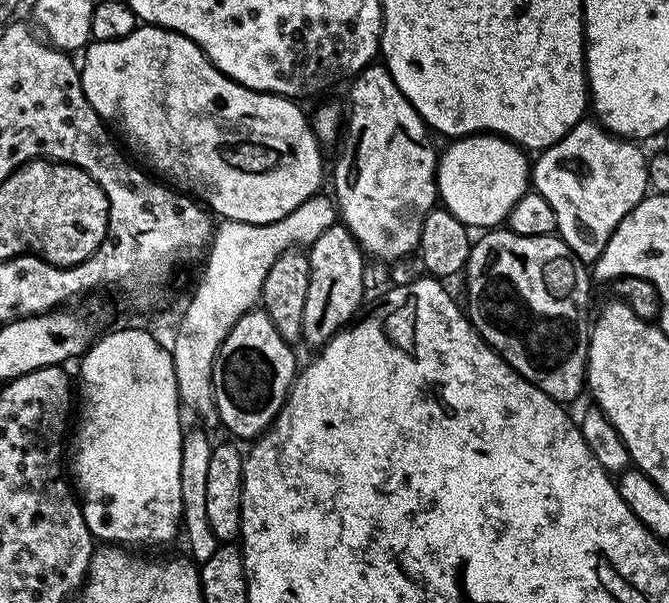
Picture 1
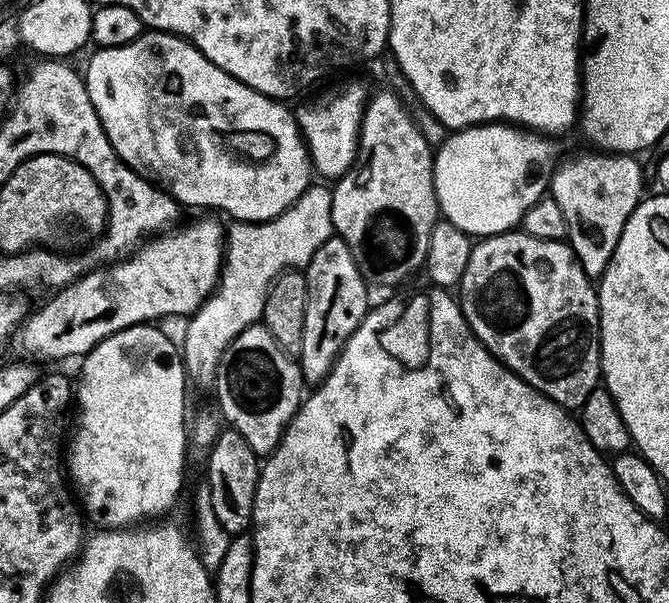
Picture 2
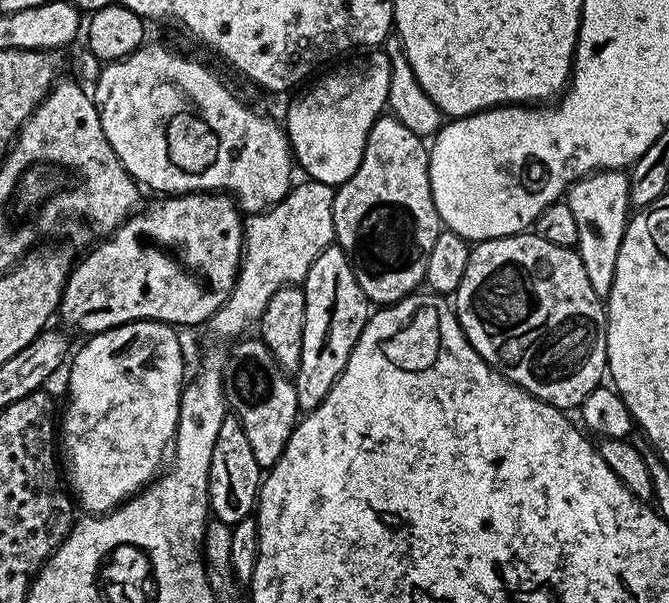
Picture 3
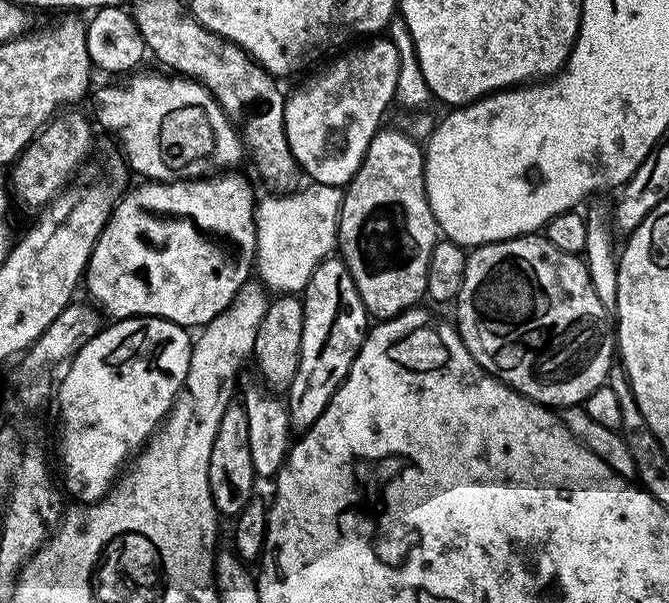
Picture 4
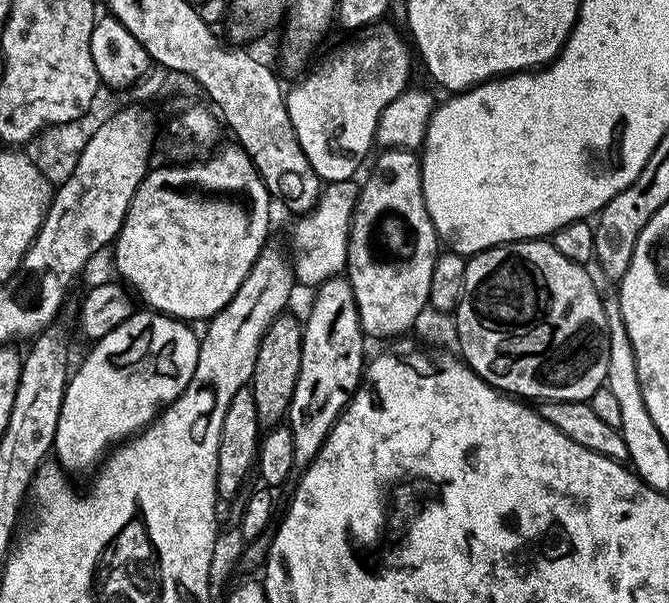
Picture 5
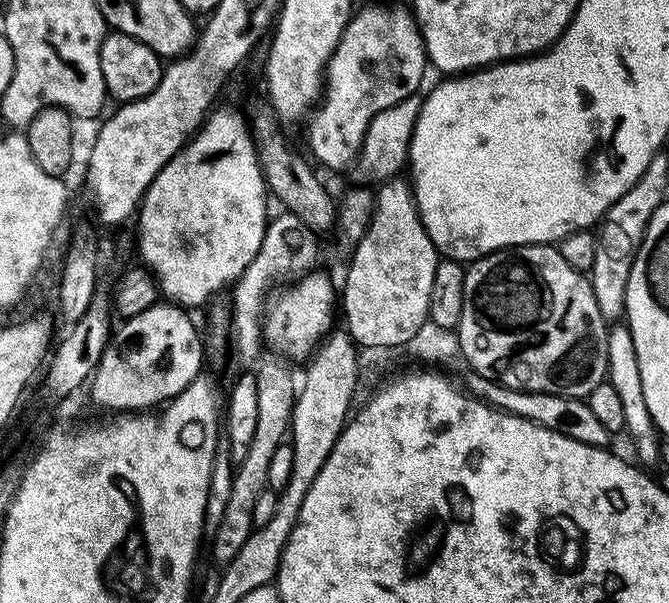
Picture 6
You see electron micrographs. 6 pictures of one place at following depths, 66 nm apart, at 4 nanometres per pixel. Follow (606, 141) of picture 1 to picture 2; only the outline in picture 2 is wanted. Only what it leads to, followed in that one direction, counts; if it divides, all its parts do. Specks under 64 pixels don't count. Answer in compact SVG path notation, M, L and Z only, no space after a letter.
M592 150L590 154L580 154L562 163L549 177L550 198L558 202L566 217L567 241L574 249L579 264L589 279L598 280L605 272L621 232L630 214L642 199L642 168L633 155L627 153L605 153Z

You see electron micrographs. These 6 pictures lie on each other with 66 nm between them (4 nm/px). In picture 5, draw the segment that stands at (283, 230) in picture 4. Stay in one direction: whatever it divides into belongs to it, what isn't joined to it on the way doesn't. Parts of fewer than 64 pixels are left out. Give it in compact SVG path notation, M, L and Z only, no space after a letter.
M355 179L331 181L321 191L315 207L297 219L299 221L292 232L290 264L299 285L319 287L347 267L349 227L359 196L360 184Z

